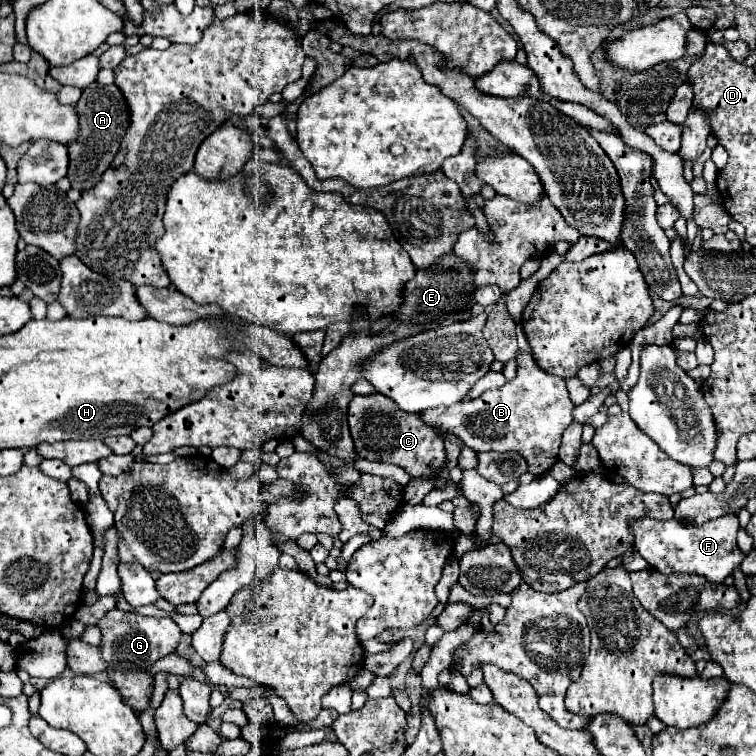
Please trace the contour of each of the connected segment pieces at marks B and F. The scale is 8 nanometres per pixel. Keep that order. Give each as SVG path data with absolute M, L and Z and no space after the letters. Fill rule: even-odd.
M528 352L516 354L516 378L502 388L486 390L482 396L458 406L440 406L438 410L422 412L426 424L446 426L468 448L476 452L518 452L528 462L528 472L534 476L546 474L558 460L558 448L564 430L570 426L574 404L568 398L566 382L558 376L542 372Z
M726 514L702 526L682 526L676 518L666 522L650 518L632 522L632 534L636 536L634 548L652 568L662 574L700 574L710 582L722 582L744 560L744 554L736 544L738 528L740 524L734 514Z

